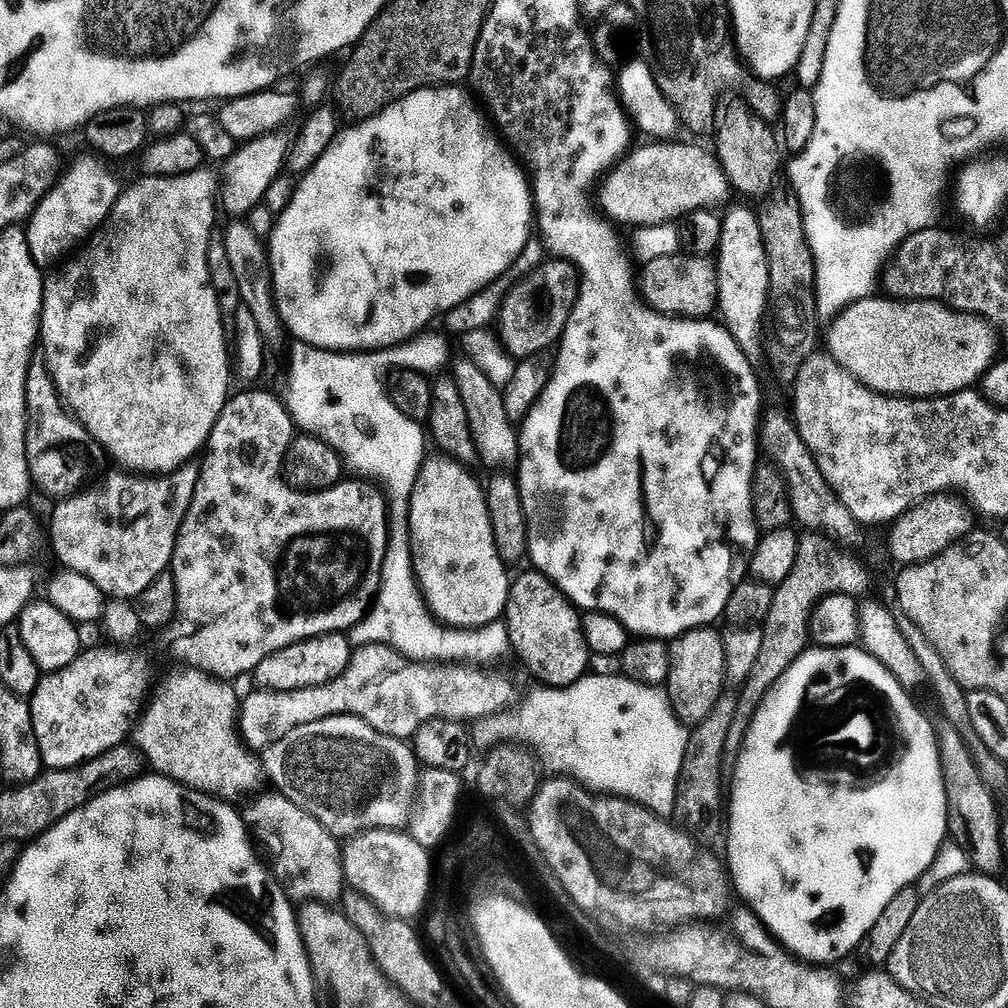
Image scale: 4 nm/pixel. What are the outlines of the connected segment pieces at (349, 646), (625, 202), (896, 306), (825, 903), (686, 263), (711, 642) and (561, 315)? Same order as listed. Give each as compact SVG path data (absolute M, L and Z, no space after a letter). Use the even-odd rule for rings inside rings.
M331 632L325 636L315 636L297 644L286 646L257 666L254 679L261 689L269 692L297 692L310 686L322 686L338 678L351 666L354 645L347 635Z
M648 142L645 148L633 147L603 177L599 185L599 211L609 221L631 226L667 224L699 208L720 206L727 198L730 193L728 176L717 157L696 144L675 144Z
M869 298L849 305L826 328L826 351L851 376L858 378L870 390L884 396L905 398L935 398L967 392L983 381L984 373L997 357L998 333L979 316L967 316L939 304L937 300L893 300Z
M815 646L809 647L808 651L803 652L799 658L797 658L793 664L790 666L790 670L786 670L786 674L782 674L782 678L773 686L768 695L764 697L764 701L760 703L760 708L756 712L756 716L752 720L752 725L750 730L746 734L746 742L744 743L744 749L740 757L736 759L734 765L734 771L736 771L736 777L731 777L730 780L730 816L732 812L732 829L728 832L728 856L726 855L726 864L730 869L730 875L734 881L735 891L738 893L739 899L740 896L744 900L748 900L748 904L753 908L755 915L758 917L761 924L776 937L777 941L783 947L787 948L793 956L799 958L801 961L807 962L812 966L832 966L835 965L835 960L840 960L843 956L848 956L851 952L855 953L861 942L864 940L865 936L868 935L870 929L874 926L874 922L878 922L878 918L882 918L882 910L886 910L886 906L890 906L890 902L893 898L896 897L902 889L909 886L915 885L920 876L926 875L930 871L932 864L935 862L936 858L940 854L942 848L945 847L946 840L944 840L944 835L948 832L948 816L950 817L950 805L948 803L948 795L944 789L944 779L942 778L942 762L940 761L940 741L934 735L934 728L932 732L932 724L930 721L924 717L924 712L911 700L909 689L903 688L902 685L896 680L894 674L886 668L880 661L876 661L874 657L871 656L868 652L865 652L864 649L860 646L853 646L851 648L817 648ZM876 728L886 728L889 734L894 734L894 740L900 743L900 753L896 756L896 764L892 764L884 772L884 778L880 782L876 782L866 788L864 786L858 786L854 790L849 790L844 792L844 790L836 790L832 792L830 788L820 788L818 786L818 781L816 781L816 774L818 770L826 770L824 764L830 764L830 770L834 772L840 772L841 770L836 770L832 768L836 762L842 766L843 772L850 774L853 778L859 777L859 772L864 772L868 768L868 764L872 764L875 760L878 760L878 757L881 753L876 749Z
M677 254L671 256L670 258L656 258L654 262L650 262L649 264L644 264L642 270L644 273L639 273L638 276L638 292L642 297L645 304L648 305L649 308L652 308L656 312L662 312L665 316L678 316L681 318L708 318L713 315L717 311L718 301L720 298L720 291L718 290L718 278L716 277L716 269L717 265L713 263L709 257L706 256L693 256L691 254Z
M715 627L695 628L671 641L672 669L668 675L667 691L673 698L674 707L686 722L705 720L714 710L721 696L725 695L728 666L724 653L723 635Z
M567 258L545 259L523 276L506 294L498 317L498 339L513 360L531 360L544 354L563 337L570 322L582 279L577 267Z

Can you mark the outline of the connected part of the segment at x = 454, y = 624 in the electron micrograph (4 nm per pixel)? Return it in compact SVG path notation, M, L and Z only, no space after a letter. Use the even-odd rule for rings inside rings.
M425 459L407 501L409 532L406 536L412 550L412 569L428 609L441 624L452 630L477 630L497 623L505 615L510 599L509 569L494 542L485 485L479 484L468 473L471 471L458 461L439 459Z

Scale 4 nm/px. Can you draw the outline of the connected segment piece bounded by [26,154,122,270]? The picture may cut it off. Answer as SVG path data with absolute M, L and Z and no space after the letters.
M87 155L81 160L74 161L69 168L67 165L63 169L56 184L48 191L46 198L40 202L27 221L30 254L41 270L47 269L47 264L55 265L63 261L73 249L83 245L108 219L112 207L116 205L116 199L120 197L122 184L116 181L115 174L107 168L109 165L101 162L95 155Z

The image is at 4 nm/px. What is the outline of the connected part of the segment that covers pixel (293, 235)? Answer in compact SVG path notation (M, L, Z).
M460 86L423 88L403 96L401 100L395 100L389 108L383 108L369 120L353 123L353 128L345 127L328 147L326 154L318 158L312 171L303 173L290 206L277 219L276 229L270 233L272 293L276 296L276 310L280 314L281 325L289 328L299 343L349 354L357 350L387 350L403 346L412 337L421 335L431 325L428 324L431 320L439 316L441 319L454 306L466 302L466 298L470 298L479 288L485 288L498 279L522 254L534 232L534 192L529 177L517 157L490 127L489 117L464 90Z

